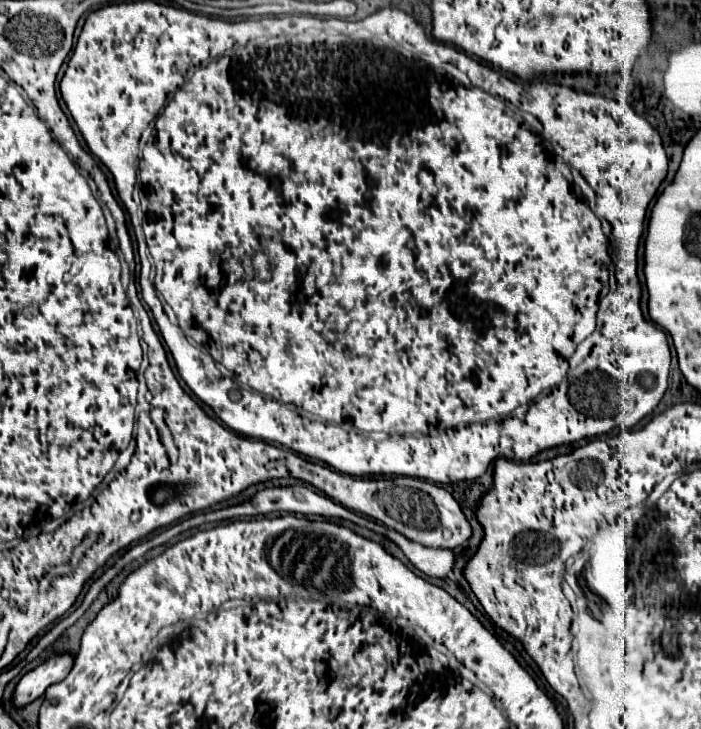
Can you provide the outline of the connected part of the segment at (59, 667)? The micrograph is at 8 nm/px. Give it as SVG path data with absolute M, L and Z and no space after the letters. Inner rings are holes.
M60 653L52 659L48 659L46 663L38 665L36 669L32 669L30 673L26 673L14 693L14 705L16 707L24 707L28 703L32 703L34 699L38 699L40 695L44 695L44 691L66 679L66 675L70 673L70 665L74 663L74 655L72 653Z

